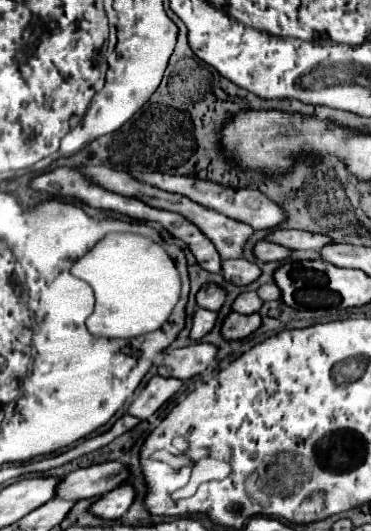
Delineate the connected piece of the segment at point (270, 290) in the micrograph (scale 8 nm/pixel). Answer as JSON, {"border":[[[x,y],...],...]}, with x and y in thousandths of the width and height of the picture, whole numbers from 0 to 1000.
{"border":[[[712,535],[712,539],[695,542],[695,557],[701,557],[706,565],[755,565],[755,561],[760,561],[755,554],[760,554],[760,550],[749,546],[744,535]]]}

